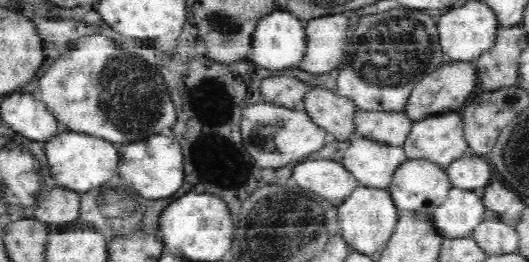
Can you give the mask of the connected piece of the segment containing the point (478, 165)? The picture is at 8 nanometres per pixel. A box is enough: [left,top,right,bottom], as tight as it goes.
[445,154,492,192]

